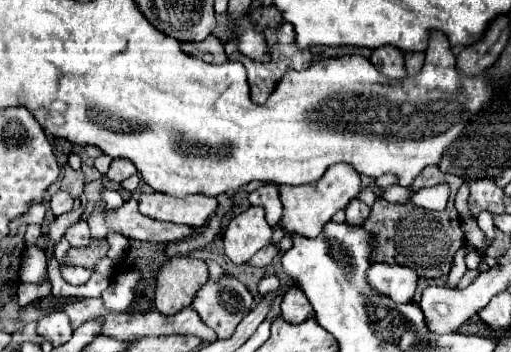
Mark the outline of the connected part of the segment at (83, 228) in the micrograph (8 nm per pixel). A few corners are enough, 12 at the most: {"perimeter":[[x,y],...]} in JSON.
{"perimeter":[[85,220],[65,230],[71,246],[87,246],[89,226]]}

